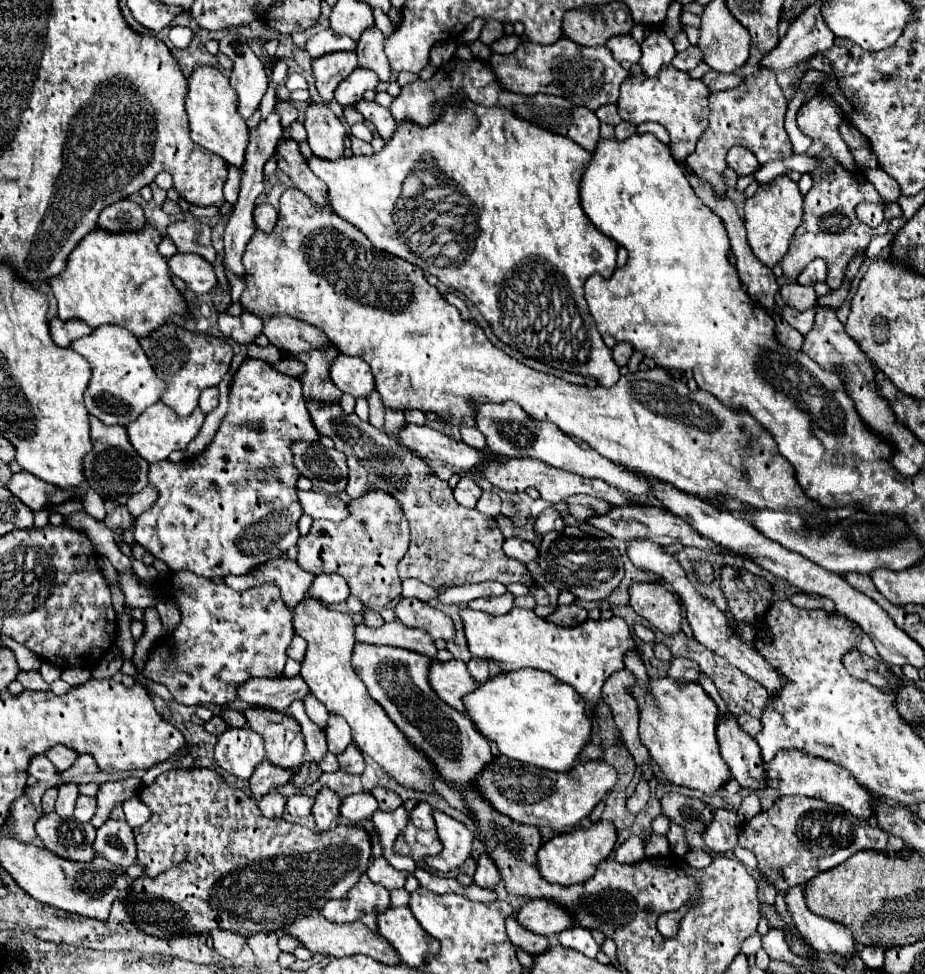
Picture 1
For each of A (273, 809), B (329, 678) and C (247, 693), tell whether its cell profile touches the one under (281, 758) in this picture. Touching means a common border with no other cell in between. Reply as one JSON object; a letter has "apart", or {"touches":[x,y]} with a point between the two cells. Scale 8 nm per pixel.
{"A":"apart","B":"apart","C":{"touches":[272,708]}}

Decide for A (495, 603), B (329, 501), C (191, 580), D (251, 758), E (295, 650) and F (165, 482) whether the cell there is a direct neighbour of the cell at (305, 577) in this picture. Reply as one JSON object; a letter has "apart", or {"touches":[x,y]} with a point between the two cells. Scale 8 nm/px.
{"A":"apart","B":"apart","C":{"touches":[261,585]},"D":"apart","E":"apart","F":{"touches":[254,567]}}

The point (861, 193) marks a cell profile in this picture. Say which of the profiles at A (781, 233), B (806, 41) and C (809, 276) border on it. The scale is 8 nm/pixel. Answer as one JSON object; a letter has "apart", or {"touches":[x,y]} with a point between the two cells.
{"A":{"touches":[795,230]},"B":"apart","C":{"touches":[813,260]}}

